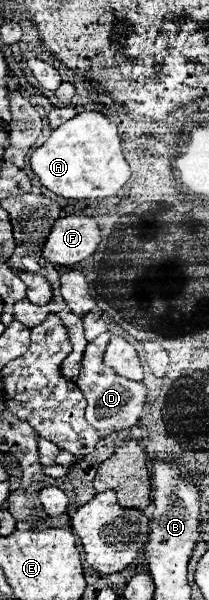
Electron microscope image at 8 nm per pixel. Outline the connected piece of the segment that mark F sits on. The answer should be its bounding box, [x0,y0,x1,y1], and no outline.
[42,215,100,267]

